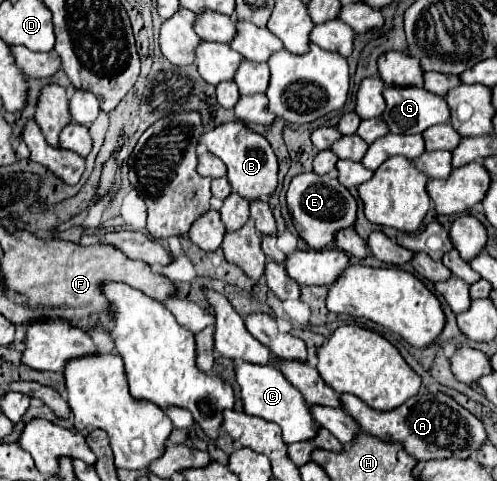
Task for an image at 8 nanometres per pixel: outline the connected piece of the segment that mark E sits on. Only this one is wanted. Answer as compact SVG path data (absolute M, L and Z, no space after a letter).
M298 174L292 178L290 188L286 192L288 212L292 216L292 224L300 238L314 250L332 248L334 232L342 228L350 228L356 222L356 200L352 194L338 182L336 174Z

